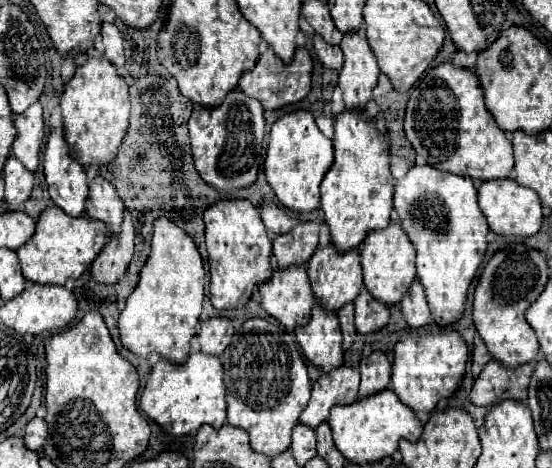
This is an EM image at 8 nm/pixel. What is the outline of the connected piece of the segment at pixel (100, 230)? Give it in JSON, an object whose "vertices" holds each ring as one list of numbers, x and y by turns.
{"vertices":[[59,207,45,209,37,219,35,235,17,249,19,263,25,279,31,283,53,283,65,285,69,277,79,277,91,267,91,261,99,255,107,241,107,225,103,221,91,219,87,215,71,217]]}

